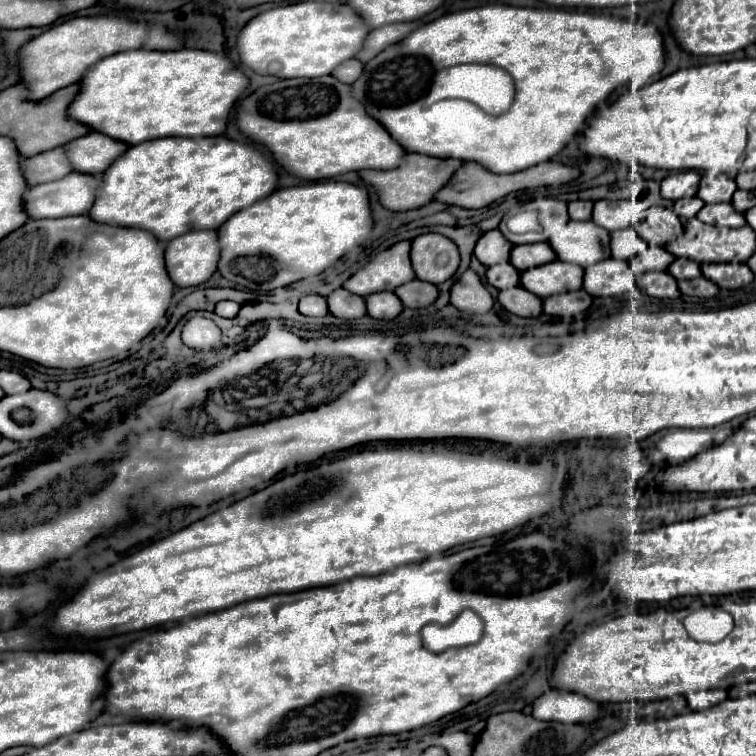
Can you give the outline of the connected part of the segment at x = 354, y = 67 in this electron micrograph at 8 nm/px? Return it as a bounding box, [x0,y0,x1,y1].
[334,59,364,83]

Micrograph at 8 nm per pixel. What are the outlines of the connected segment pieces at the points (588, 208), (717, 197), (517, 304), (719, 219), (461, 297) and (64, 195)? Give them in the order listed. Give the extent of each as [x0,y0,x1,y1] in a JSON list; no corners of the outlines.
[[568,201,592,221],[698,173,736,203],[498,287,542,317],[696,203,746,227],[450,269,494,315],[26,173,98,217]]

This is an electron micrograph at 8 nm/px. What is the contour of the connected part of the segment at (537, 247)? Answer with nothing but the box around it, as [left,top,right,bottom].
[510,243,556,273]

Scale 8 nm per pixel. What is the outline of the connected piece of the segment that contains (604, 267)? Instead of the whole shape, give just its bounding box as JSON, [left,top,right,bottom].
[584,257,634,297]

